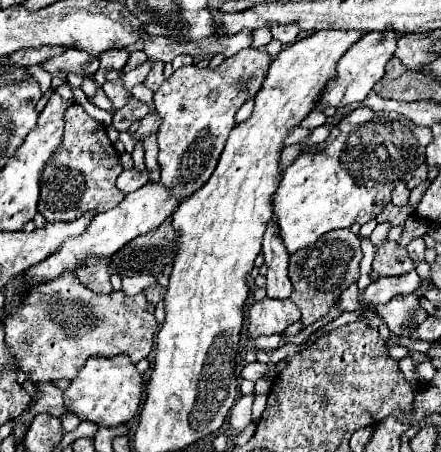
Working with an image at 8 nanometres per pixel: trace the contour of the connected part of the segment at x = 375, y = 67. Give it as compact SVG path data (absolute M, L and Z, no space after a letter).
M395 31L367 33L367 35L363 35L363 39L355 41L355 45L351 45L351 49L347 49L347 53L341 57L341 61L337 65L337 79L327 85L327 89L323 91L323 95L317 103L317 109L321 111L325 105L337 109L337 107L343 107L343 105L349 105L355 101L363 101L367 97L367 93L373 89L373 85L383 77L385 65L393 57L395 47L397 47Z

